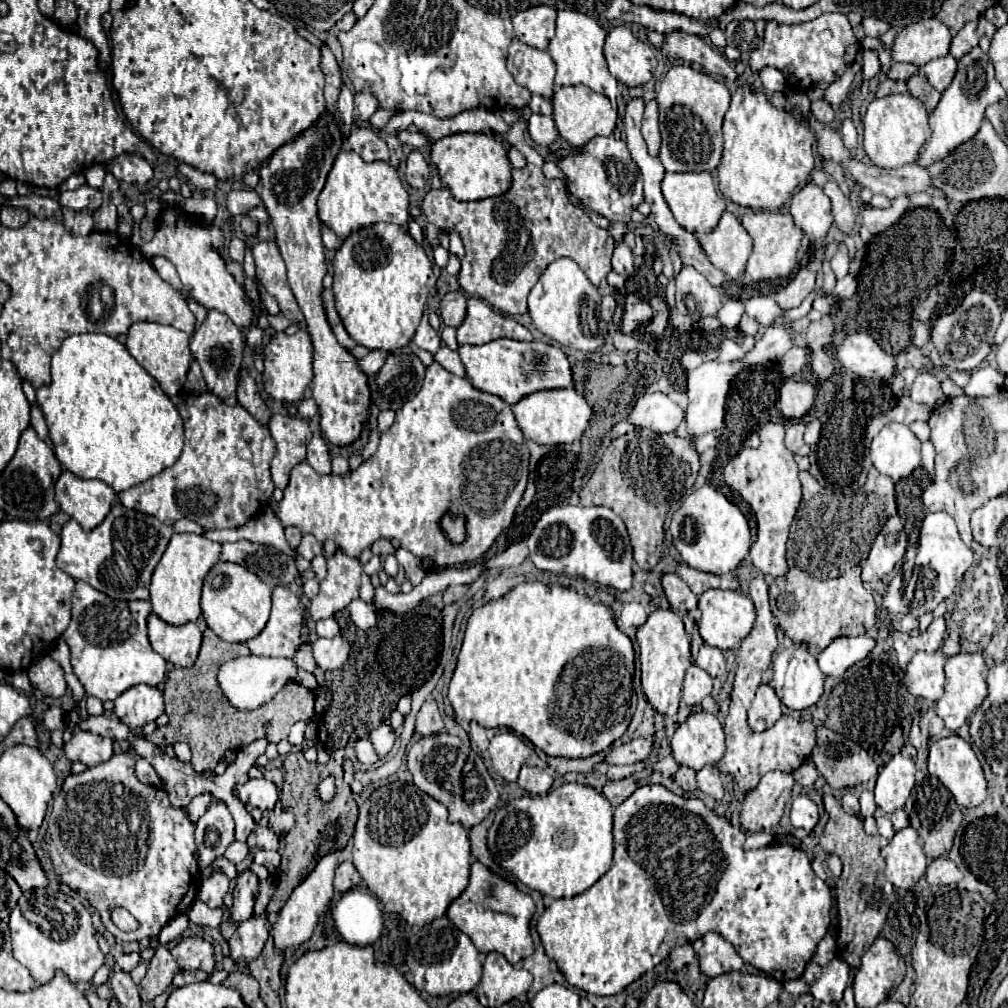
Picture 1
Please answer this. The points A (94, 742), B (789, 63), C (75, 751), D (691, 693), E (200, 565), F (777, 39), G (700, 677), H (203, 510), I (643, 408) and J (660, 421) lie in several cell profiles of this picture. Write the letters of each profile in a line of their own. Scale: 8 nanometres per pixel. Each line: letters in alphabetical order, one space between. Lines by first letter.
A C
B F
D G
E
H
I J

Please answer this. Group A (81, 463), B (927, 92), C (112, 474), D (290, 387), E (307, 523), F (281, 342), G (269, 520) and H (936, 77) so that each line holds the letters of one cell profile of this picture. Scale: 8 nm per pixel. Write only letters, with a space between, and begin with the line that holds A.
A C
B
D F
E
G
H

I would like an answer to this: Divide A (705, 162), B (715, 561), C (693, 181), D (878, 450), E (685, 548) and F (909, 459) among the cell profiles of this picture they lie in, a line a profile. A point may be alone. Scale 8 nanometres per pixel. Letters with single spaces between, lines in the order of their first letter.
A
B E
C
D F

